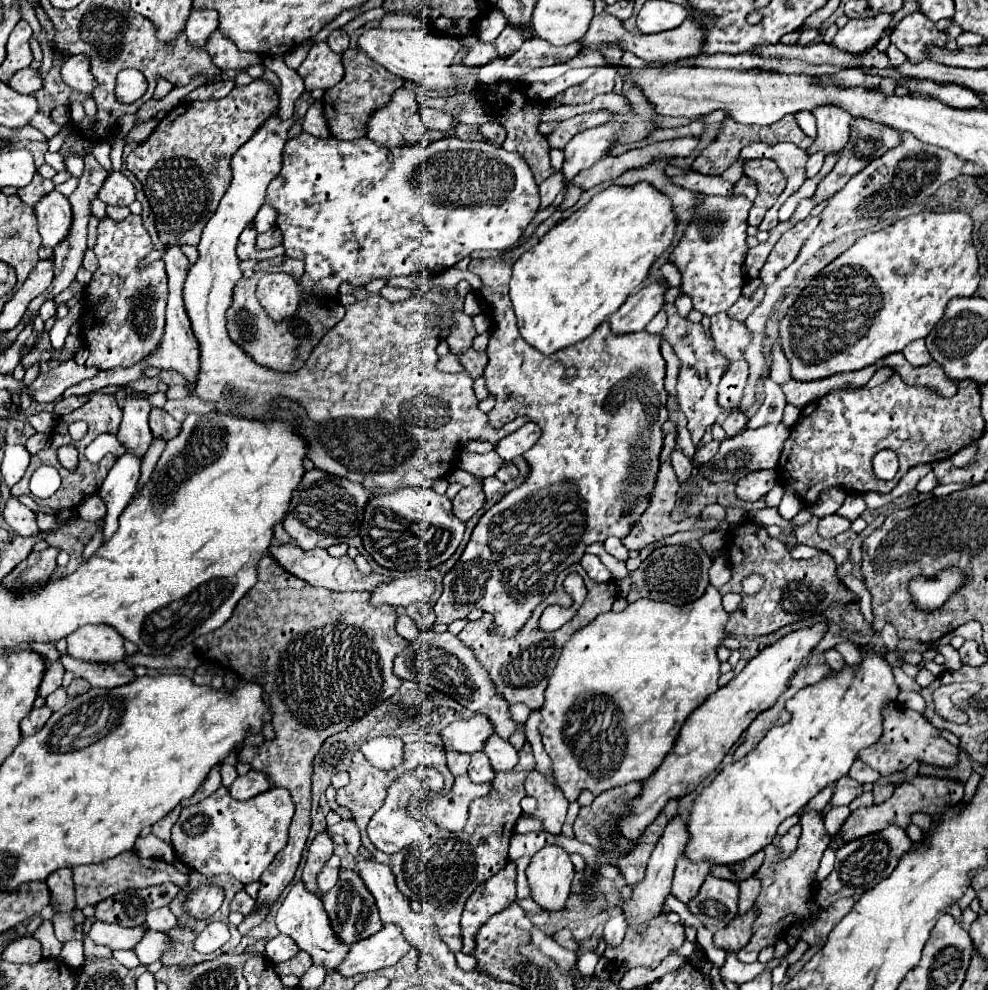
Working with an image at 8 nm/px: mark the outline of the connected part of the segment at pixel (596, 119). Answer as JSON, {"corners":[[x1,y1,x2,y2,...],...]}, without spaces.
{"corners":[[595,111,595,113,587,113,587,115,577,115,573,119,561,121,553,127,553,131,547,135,551,149,563,149,577,133,591,129,591,127,599,127,609,119,609,111]]}

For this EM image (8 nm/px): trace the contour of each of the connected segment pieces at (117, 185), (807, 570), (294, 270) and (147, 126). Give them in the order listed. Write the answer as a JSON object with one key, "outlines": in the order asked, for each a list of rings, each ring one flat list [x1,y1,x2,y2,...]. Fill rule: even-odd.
{"outlines":[[[115,171,109,173,97,197,107,205,131,205,135,201,135,189,121,171]],[[745,525,731,531,727,535,727,555,733,561,733,575,731,581,725,583,719,593,739,593,743,597,737,611,729,613,729,621,725,625,725,633,729,635,741,635,741,637,761,637,779,631,785,625,797,623,809,615,819,615,831,605,847,605,847,603,859,603,859,597,839,583,837,577,837,565,829,553,817,555,809,561,795,561,787,547,779,543,777,539,769,537,765,527,757,525,753,529,753,541,747,545,737,545,735,537,743,535],[759,565,759,573,751,573],[749,575,761,575,765,579,765,585,755,595,745,595,741,591,741,581]],[[285,259,281,267,269,267,273,271,283,271,289,275,299,275,303,271,303,261,295,261,295,259]],[[151,119,145,123,142,123,139,126,135,126,129,131,127,136,124,138,124,142,126,143,141,143,151,135,151,133,155,130,155,127,159,122,157,119]]]}

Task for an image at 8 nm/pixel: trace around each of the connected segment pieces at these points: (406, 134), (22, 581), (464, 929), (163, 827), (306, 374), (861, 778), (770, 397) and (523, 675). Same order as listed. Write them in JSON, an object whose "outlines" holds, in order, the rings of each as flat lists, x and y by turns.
{"outlines":[[[403,87,397,89,393,99,389,101,389,105,383,109,377,109,377,113,373,113,373,117,369,119,367,137,385,149,395,149,395,147,403,147,403,145,415,145,419,141,431,143,431,141,435,141,435,133,439,133,439,139,449,137,449,135,453,135,453,129,461,123,454,119,451,129,447,129,447,131,429,131,423,127,421,117,417,117,417,107,419,105,415,101,415,91,407,91]],[[47,547,41,553,31,553,1,583,13,591,23,591,33,585,43,585,49,581,49,577,53,575,53,571,57,567,57,563,55,563,57,555,59,555,57,547]],[[507,863,497,877,491,877,487,883,479,885,473,895,465,903,465,911,461,917,461,933,463,933,463,953,471,955,475,949,475,935,479,927,495,913,503,911,515,901,515,863]],[[181,805,175,807,167,817,163,817,161,821,157,821,157,823,153,825,153,835,159,837,159,839,165,841,165,843,171,843,171,829,173,829,175,821,179,819,179,813,181,813]],[[271,117,271,119,265,121,265,125,235,153,235,157,231,159,233,181,231,181,227,193,223,195,223,199,221,199,215,215,207,221,207,225,205,225,205,229,203,229,201,243,197,245,197,249,199,249,199,259,197,259,197,263,191,267,191,271,189,271,187,279,185,279,183,301,185,301,187,315,189,315,189,319,191,319,193,333,195,333,195,337,197,337,199,345,201,345,201,377,197,379,195,395,197,395,199,399,203,399,203,401,213,401,217,413,225,413,225,415,233,415,233,417,245,417,245,419,263,419,263,421,273,421,273,409,277,409,277,407,275,407,275,399,277,399,277,397,287,397,287,399,299,403,299,405,305,409,305,413,307,413,307,419,309,419,309,421,305,421,305,417,299,417,295,429,297,429,297,433,307,441,307,457,315,463,315,467,319,467,319,469,323,469,323,471,327,471,327,473,345,477,345,479,349,479,349,481,359,481,359,483,363,483,365,489,369,489,373,495,393,493,395,489,403,489,403,487,431,487,431,485,435,483,435,479,445,477,447,473,453,471,453,465,451,465,451,463,453,463,453,457,455,457,453,449,451,449,451,451,449,451,449,449,435,449,435,451,431,451,431,443,463,445,463,443,469,441,469,439,485,439,485,441,499,443,505,435,509,435,509,433,517,431,519,427,523,427,523,425,527,423,527,419,521,417,521,419,517,419,517,421,513,421,513,423,503,425,501,429,491,427,487,415,485,415,483,411,479,411,479,407,477,407,479,401,477,401,477,397,475,397,475,393,473,393,473,379,471,379,465,371,450,374,441,373,441,371,435,369,435,363,437,363,436,348,439,340,435,337,435,329,431,327,429,317,425,317,425,309,429,309,429,301,425,301,423,295,411,295,409,299,397,301,397,303,391,303,391,301,383,299,381,295,373,295,373,297,367,297,367,299,357,301,357,303,353,303,353,305,347,305,347,307,345,307,345,309,347,309,345,317,321,339,321,343,319,343,317,349,311,353,309,361,305,363,305,367,299,369,299,371,295,371,295,373,273,373,271,369,265,369,265,367,257,365,243,349,239,349,239,345,235,345,235,343,229,339,229,333,227,333,227,327,225,327,225,323,227,323,227,321,225,321,225,313,227,313,227,309,231,307,233,287,235,287,235,283,243,277,243,273,241,273,241,269,239,269,239,259,237,259,237,255,235,255,235,247,237,247,239,235,241,235,241,231,245,229,245,225,247,225,249,221,253,221,253,217,257,215,259,207,265,203,265,195,267,195,269,183,271,183,271,181,277,177,277,173,281,171,283,147,285,147,285,141,287,141,287,129,289,129,289,127,291,127,291,121,281,121,279,117]],[[855,761,853,763,853,769,849,769,849,775,855,779,855,781,859,781,861,785,865,785,865,783,875,783,881,775,877,773,877,771,873,771,869,765,865,765,863,761]],[[765,377,764,393,765,399,761,407,749,420,748,427,755,429,769,423,779,423,783,417,786,405,785,395,780,386]],[[587,573,583,577,583,581,585,581,585,587,587,587,585,603,581,605,579,613,569,623,565,623,561,629,557,629,553,633,547,633,547,631,539,629,539,615,541,615,543,607,537,607,535,609,535,617,531,617,527,621,527,625,521,629,521,633,517,637,513,637,513,639,503,639,503,637,491,635,487,631,489,625,491,625,491,617,487,617,487,615,479,617,477,621,469,621,465,625,465,629,457,635,457,639,465,647,473,649,475,659,489,671,491,683,495,685,497,693,507,699,509,705,513,705,513,703,525,703,529,709,539,709,543,705,543,691,547,687,549,675,553,673,557,657,561,653,561,645,577,629,581,629,583,625,591,623,597,615,611,611,611,605,617,599,617,585,615,585,615,581,607,581,605,585,597,585,595,581,589,581]]]}

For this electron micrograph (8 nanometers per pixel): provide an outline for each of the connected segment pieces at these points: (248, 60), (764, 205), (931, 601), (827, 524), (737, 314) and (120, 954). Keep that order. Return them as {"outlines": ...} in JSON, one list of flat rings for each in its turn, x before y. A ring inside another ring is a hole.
{"outlines":[[[215,31,209,35,209,41,205,45,205,49,209,51,213,63,221,69,247,69,251,65,261,63,261,57,257,53,243,53,239,51,221,31]],[[747,161,745,175,751,177,759,187,759,195,753,203,753,211,749,213,749,225,757,227,763,215,767,213,767,209,771,209,777,197,783,193,785,177,781,177,781,171,773,167,771,161]],[[953,567,953,569,945,569,945,573,939,573,935,579,915,577,909,583,909,591,917,609,933,611,939,609,949,599,949,595,961,587,963,581,965,581,965,573]],[[829,515,829,517,823,517,823,519,819,521,817,533,819,533,823,539,833,539,833,537,837,537,839,533,847,531,849,527,851,527,851,521,845,521,845,517]],[[759,285,751,297,741,295,741,297,737,299,737,303,733,305,733,309,729,309,729,311,727,311,727,315,729,315,731,319,745,321,745,317,747,317,747,315,749,315,749,313,759,305,759,303,761,303,763,295,765,295,765,287,763,287,763,285]],[[129,949,129,951,113,951,113,959,123,963,127,969,133,969,133,967,139,965,139,959,137,959,133,949]]]}

